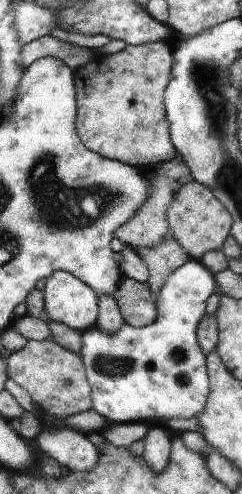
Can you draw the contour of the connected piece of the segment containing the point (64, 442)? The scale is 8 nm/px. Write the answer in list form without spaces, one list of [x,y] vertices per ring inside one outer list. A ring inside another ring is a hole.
[[[44,428],[40,445],[46,455],[58,460],[65,468],[79,472],[94,470],[100,452],[88,440],[88,435],[70,428]]]

